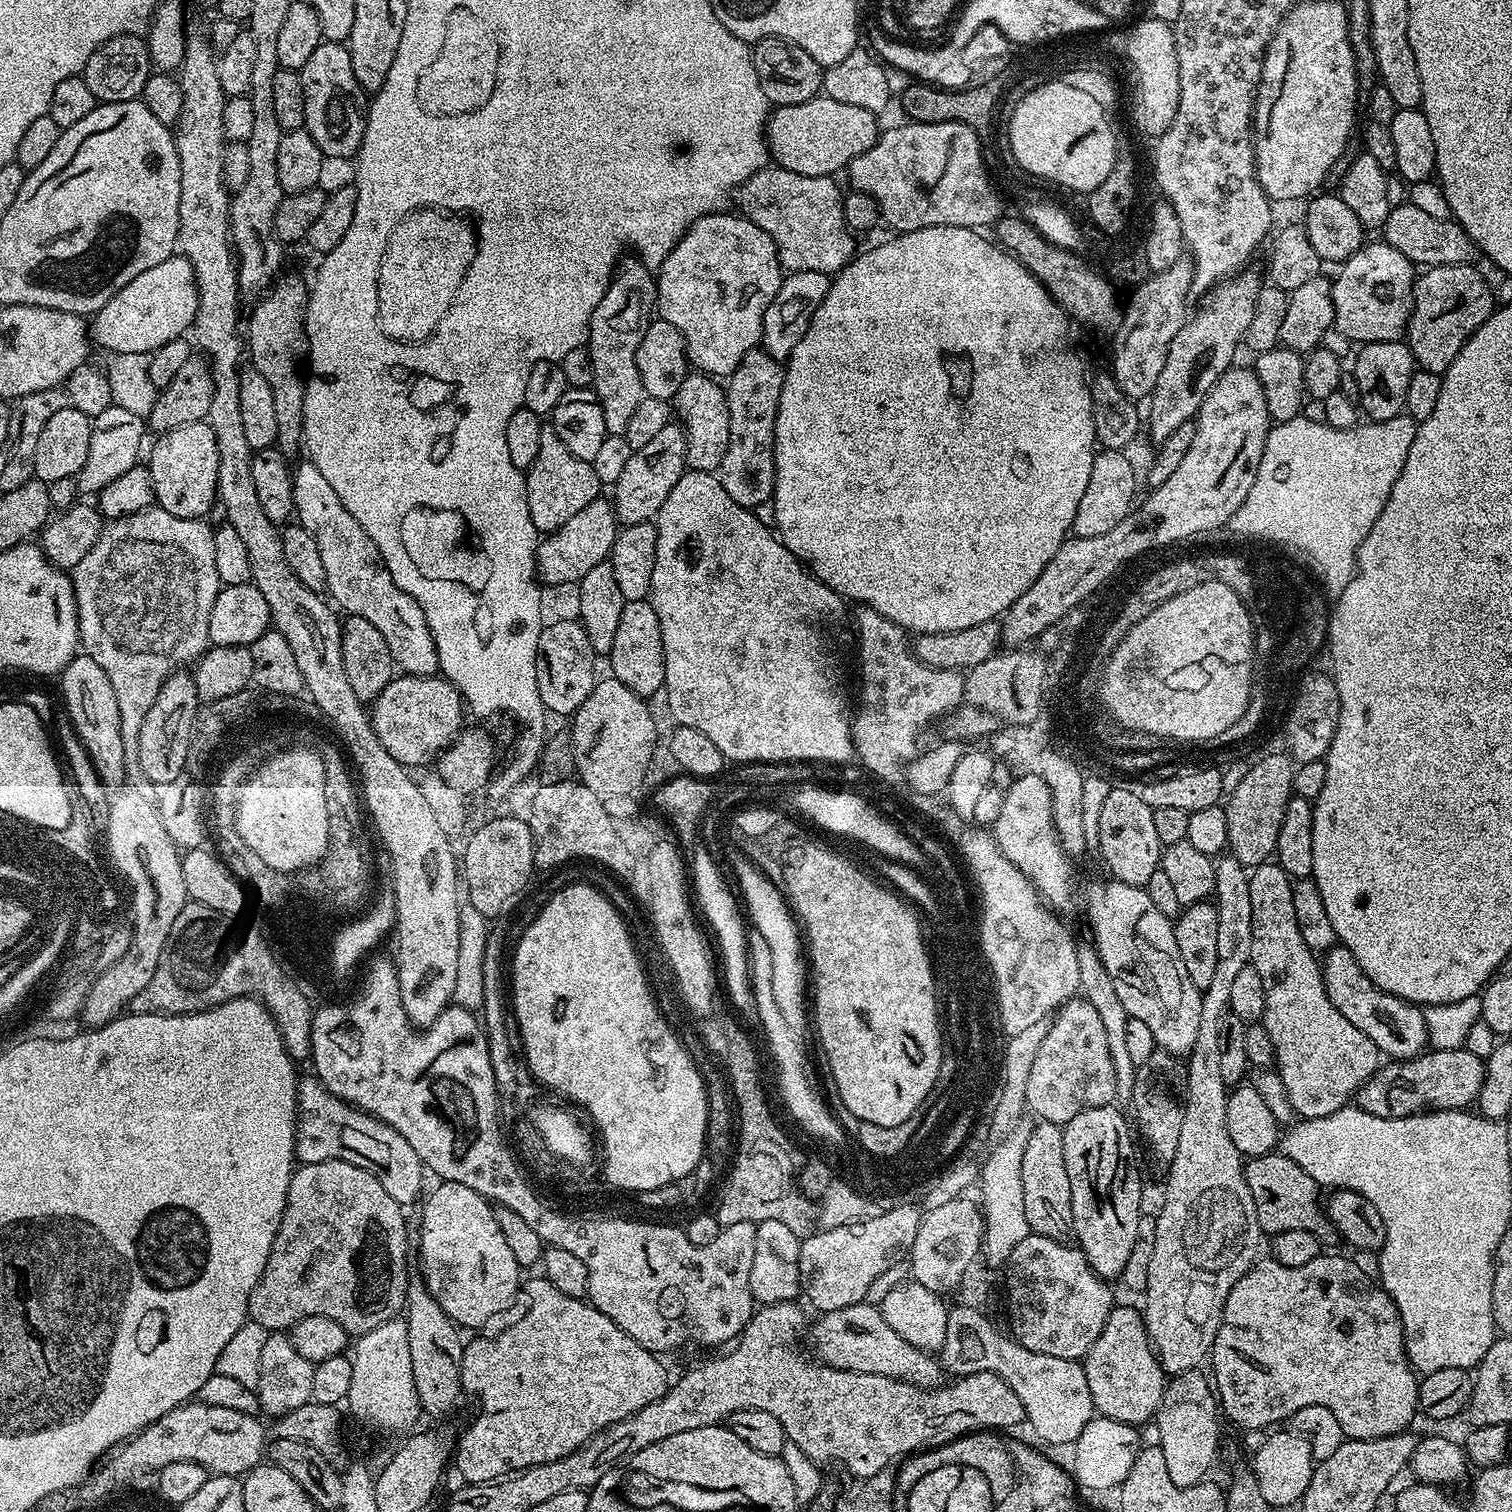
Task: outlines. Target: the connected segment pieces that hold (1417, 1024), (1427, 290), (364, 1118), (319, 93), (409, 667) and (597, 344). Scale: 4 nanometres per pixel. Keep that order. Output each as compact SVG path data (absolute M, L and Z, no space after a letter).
M1333 946L1323 953L1322 971L1326 998L1330 998L1334 1010L1338 1010L1346 1022L1362 1030L1362 1034L1366 1034L1366 1038L1370 1038L1370 1042L1374 1042L1376 1049L1385 1057L1393 1061L1412 1060L1425 1051L1426 1022L1423 1011L1417 1005L1374 986L1348 948Z
M1475 263L1471 264L1443 264L1433 268L1425 267L1416 277L1412 285L1412 313L1408 319L1406 329L1406 343L1416 360L1417 369L1442 374L1458 358L1458 350L1466 346L1466 342L1490 318L1497 307L1493 285L1484 281L1482 273L1476 269Z
M315 1078L301 1079L297 1083L296 1110L296 1159L300 1164L317 1164L327 1160L350 1162L350 1166L358 1166L374 1174L394 1202L409 1206L416 1199L421 1199L420 1187L424 1184L426 1168L418 1154L414 1154L414 1146L410 1146L398 1130L372 1113L338 1098Z
M321 42L318 50L310 54L306 66L298 71L304 91L304 128L310 138L318 142L318 150L322 150L325 158L355 157L364 137L366 93L358 86L358 78L354 78L347 47L340 42Z
M307 458L301 460L300 465L292 468L294 516L301 526L314 534L318 542L318 551L322 554L322 563L326 569L327 595L333 601L336 599L335 603L341 609L344 607L343 611L347 615L366 618L366 622L371 622L378 629L378 634L382 634L386 646L390 646L393 665L401 673L409 676L437 675L440 672L438 650L434 646L430 626L422 614L422 606L418 606L418 602L414 602L414 598L410 598L410 594L406 594L406 590L402 590L390 578L390 570L385 566L378 546L374 546L374 538L370 538L370 534L366 534L366 530L358 526L358 518L354 518L354 514L350 514L350 510L342 506L342 498L334 494L334 489L331 488L330 482L326 482L326 477L318 471L318 466L314 466Z
M625 255L617 263L606 294L602 294L602 302L598 302L590 318L586 341L590 362L594 362L592 388L600 403L602 418L606 418L606 430L610 436L626 436L627 426L645 396L636 355L638 342L642 342L642 334L653 319L655 307L656 282L653 269L646 267L635 255Z

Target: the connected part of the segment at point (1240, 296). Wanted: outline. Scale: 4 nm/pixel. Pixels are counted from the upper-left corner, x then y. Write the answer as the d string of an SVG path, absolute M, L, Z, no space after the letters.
M1241 270L1221 284L1209 288L1202 300L1204 305L1197 310L1196 317L1194 312L1182 330L1174 334L1170 354L1166 354L1166 366L1162 366L1158 386L1154 386L1150 397L1152 405L1148 412L1146 408L1146 432L1153 436L1154 441L1170 438L1178 426L1193 423L1214 382L1218 382L1227 368L1233 367L1236 347L1241 347L1246 326L1250 326L1250 318L1254 318L1254 302L1262 287L1262 281L1250 271Z

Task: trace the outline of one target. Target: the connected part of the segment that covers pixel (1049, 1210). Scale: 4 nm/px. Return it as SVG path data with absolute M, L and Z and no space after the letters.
M1040 1122L1036 1125L1038 1125L1036 1129L1028 1132L1026 1150L1022 1150L1022 1199L1026 1206L1028 1231L1051 1240L1067 1241L1073 1235L1073 1230L1070 1174L1066 1174L1066 1154L1064 1153L1064 1129L1059 1124Z

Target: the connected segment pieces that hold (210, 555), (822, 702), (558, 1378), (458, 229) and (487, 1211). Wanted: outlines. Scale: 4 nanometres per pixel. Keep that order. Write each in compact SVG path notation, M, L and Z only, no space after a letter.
M158 506L138 510L138 514L124 516L120 520L113 520L101 532L98 542L90 546L90 554L78 562L78 566L71 569L72 585L76 591L76 613L80 623L80 648L83 655L94 658L102 670L106 670L106 678L110 678L110 686L114 686L114 698L118 698L118 718L122 722L122 742L126 746L126 766L129 770L137 767L136 755L138 754L138 734L142 718L146 718L146 710L154 706L154 698L158 698L158 690L162 690L162 682L171 672L177 671L189 660L195 661L209 647L208 631L210 630L210 609L214 606L214 598L221 590L218 570L214 562L214 538L216 533L213 525L208 525L207 519L201 518L174 518L174 514L166 514Z
M691 470L683 472L678 482L675 483L673 490L662 503L661 509L658 510L654 523L658 534L658 546L654 554L654 578L652 579L650 599L654 606L654 614L658 614L658 622L662 630L664 665L666 666L663 691L665 693L668 692L668 708L672 711L673 718L676 719L675 723L686 728L702 730L702 734L706 734L706 738L710 738L710 742L714 742L714 746L718 746L718 750L724 756L725 761L728 762L732 762L732 760L736 760L735 762L809 762L808 760L829 760L833 766L840 766L843 760L854 751L852 746L852 721L850 719L850 704L848 708L848 696L844 693L844 676L840 673L840 664L836 661L836 648L832 645L831 638L828 637L828 631L844 616L844 607L846 607L844 597L838 595L834 590L830 590L830 586L826 586L816 576L813 576L801 564L799 558L784 545L783 540L773 529L762 526L762 522L758 522L753 509L738 506L738 502L734 502L734 498L730 498L730 494L726 494L726 490L722 490L722 482L719 475L711 472L693 472Z
M537 1278L537 1280L527 1281L526 1284L526 1292L528 1288L528 1309L524 1312L524 1317L521 1320L516 1320L512 1325L509 1326L505 1332L500 1332L497 1334L493 1340L468 1340L464 1345L464 1353L462 1354L462 1366L460 1367L460 1386L461 1389L465 1393L468 1392L472 1396L476 1396L476 1400L480 1405L476 1408L476 1417L473 1418L472 1421L468 1424L468 1429L465 1430L464 1433L460 1436L460 1441L457 1442L456 1448L454 1444L454 1464L456 1460L456 1468L460 1471L461 1481L464 1484L489 1484L492 1480L502 1480L506 1476L511 1476L518 1472L523 1472L526 1468L533 1468L534 1466L538 1466L539 1464L545 1464L546 1462L554 1462L555 1460L561 1460L562 1458L566 1458L573 1452L574 1450L578 1450L583 1446L586 1441L591 1436L597 1436L602 1430L606 1430L610 1427L611 1424L617 1424L618 1422L622 1422L626 1418L630 1418L634 1413L638 1410L642 1410L642 1406L650 1406L650 1402L658 1402L658 1398L662 1398L668 1392L670 1387L670 1379L668 1380L668 1372L666 1369L660 1365L661 1357L657 1355L655 1352L651 1352L650 1350L646 1350L640 1345L638 1342L634 1342L634 1338L630 1338L630 1334L626 1334L621 1330L619 1326L617 1326L614 1322L610 1322L610 1318L606 1318L606 1314L602 1314L594 1305L590 1302L585 1302L581 1297L571 1296L570 1294L562 1294L562 1290L558 1290L558 1286L554 1286L550 1283L549 1280L543 1278Z
M417 209L404 216L388 236L379 266L380 329L400 343L424 343L436 331L453 304L466 270L476 256L476 233L461 217L435 209Z
M437 1183L437 1188L423 1201L424 1210L420 1214L420 1260L424 1263L422 1279L434 1302L446 1310L446 1314L461 1329L480 1328L487 1320L495 1318L512 1304L516 1291L521 1291L520 1275L522 1269L510 1251L510 1245L502 1230L498 1230L498 1222L493 1205L479 1196L470 1186Z

